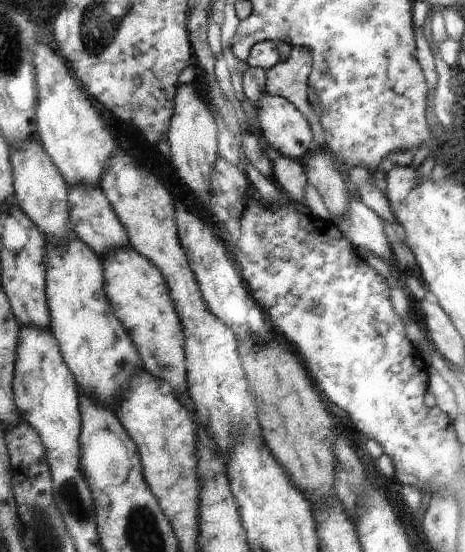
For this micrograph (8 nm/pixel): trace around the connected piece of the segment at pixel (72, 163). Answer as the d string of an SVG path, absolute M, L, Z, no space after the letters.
M39 44L35 61L36 84L40 90L40 107L36 108L39 140L69 184L99 187L115 148L111 134L103 126L89 96L69 74L65 60L51 46Z

